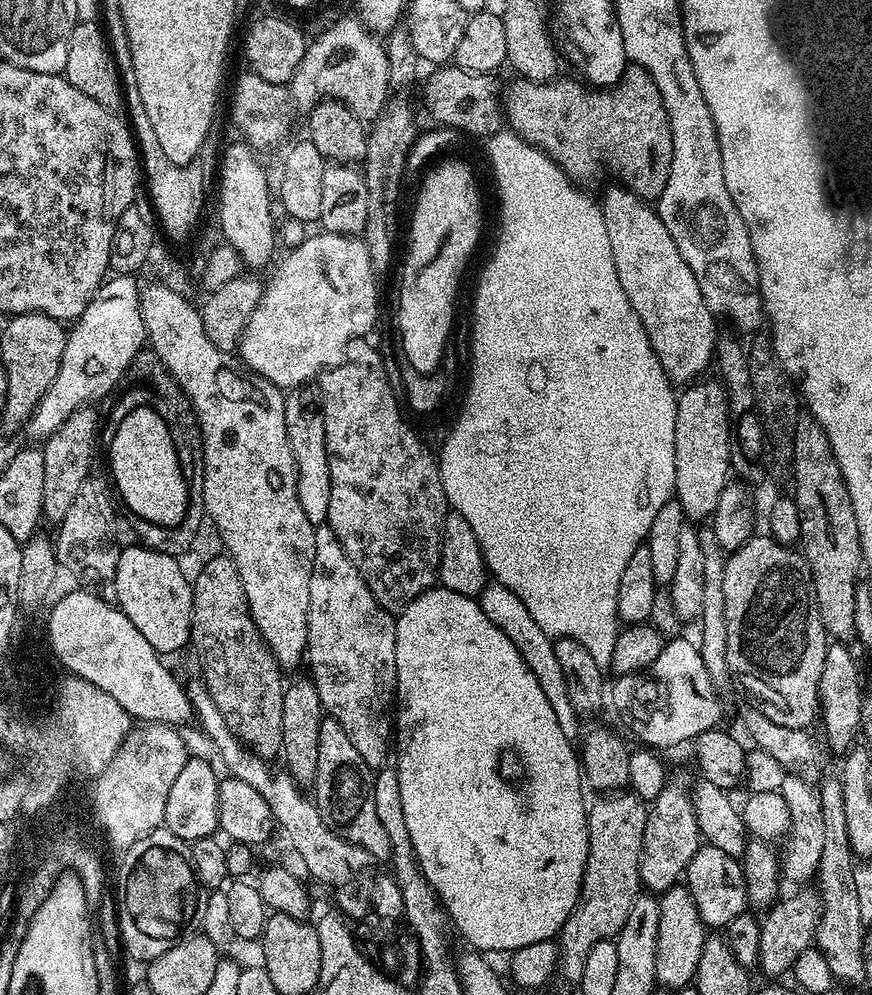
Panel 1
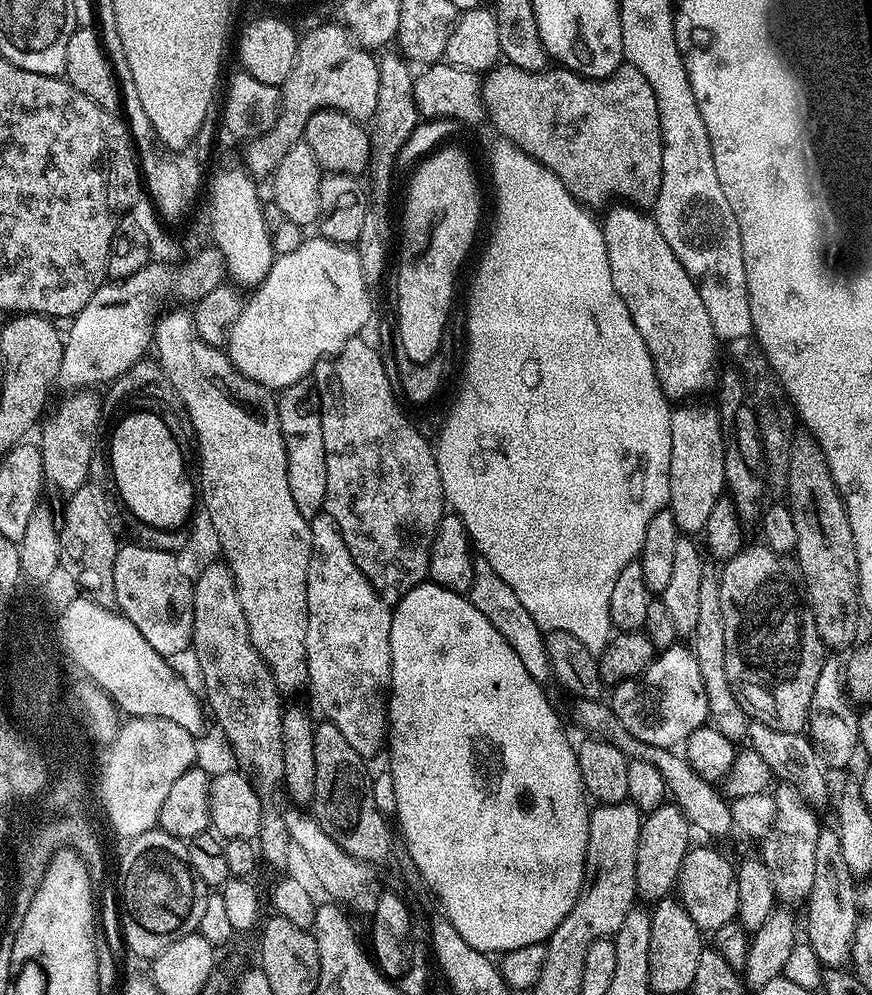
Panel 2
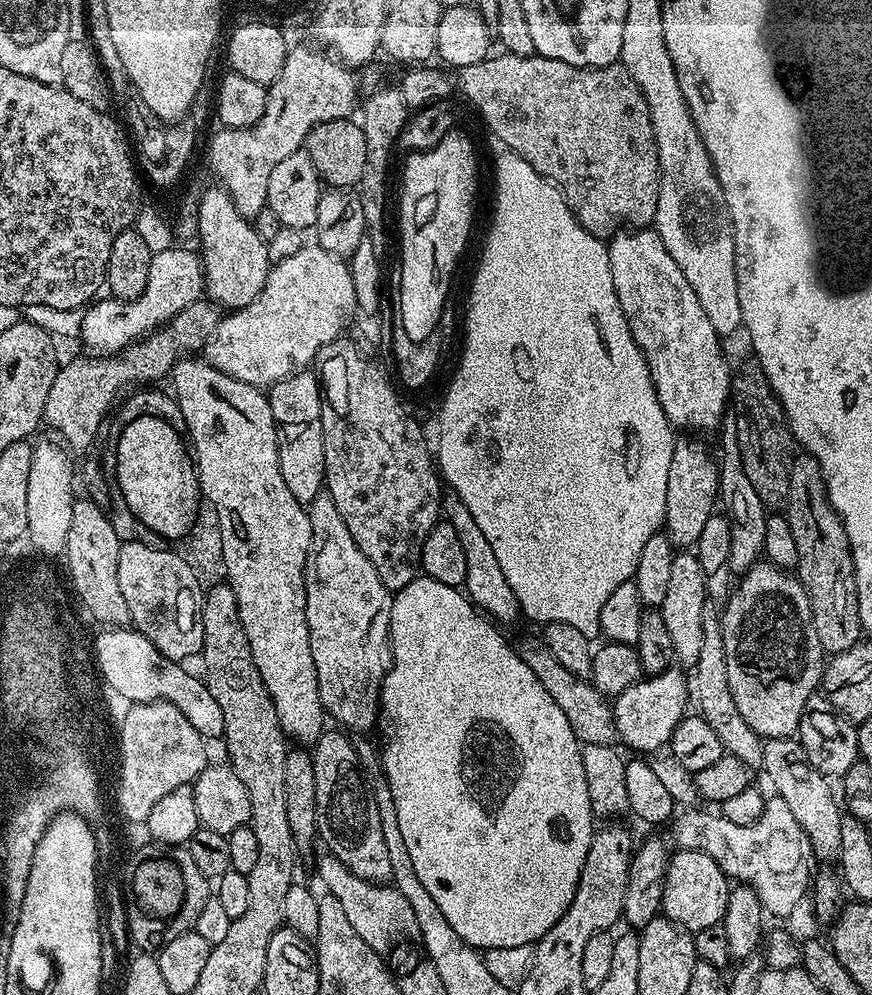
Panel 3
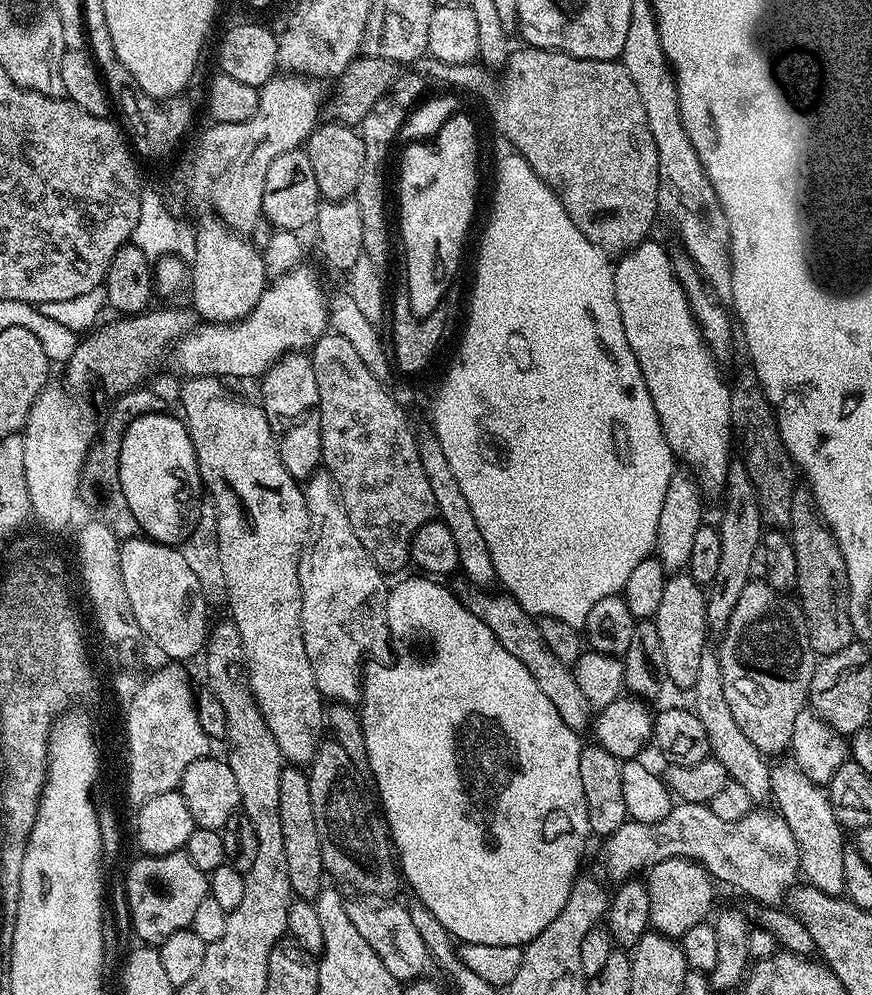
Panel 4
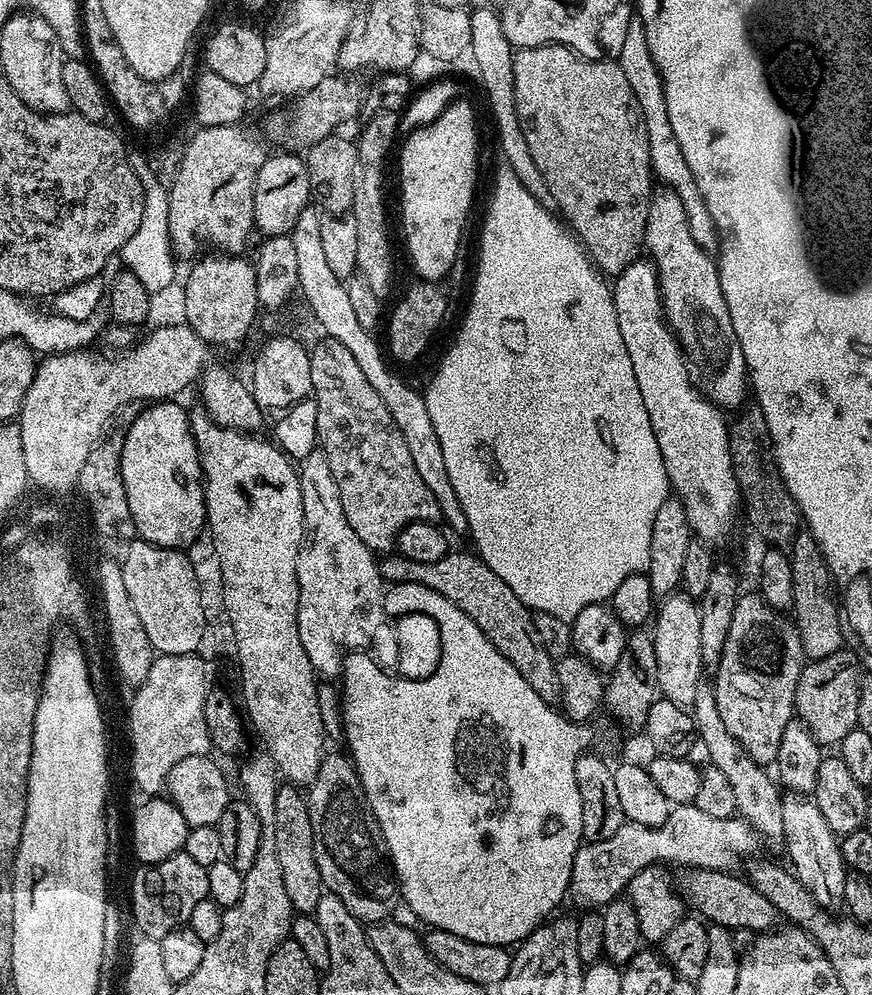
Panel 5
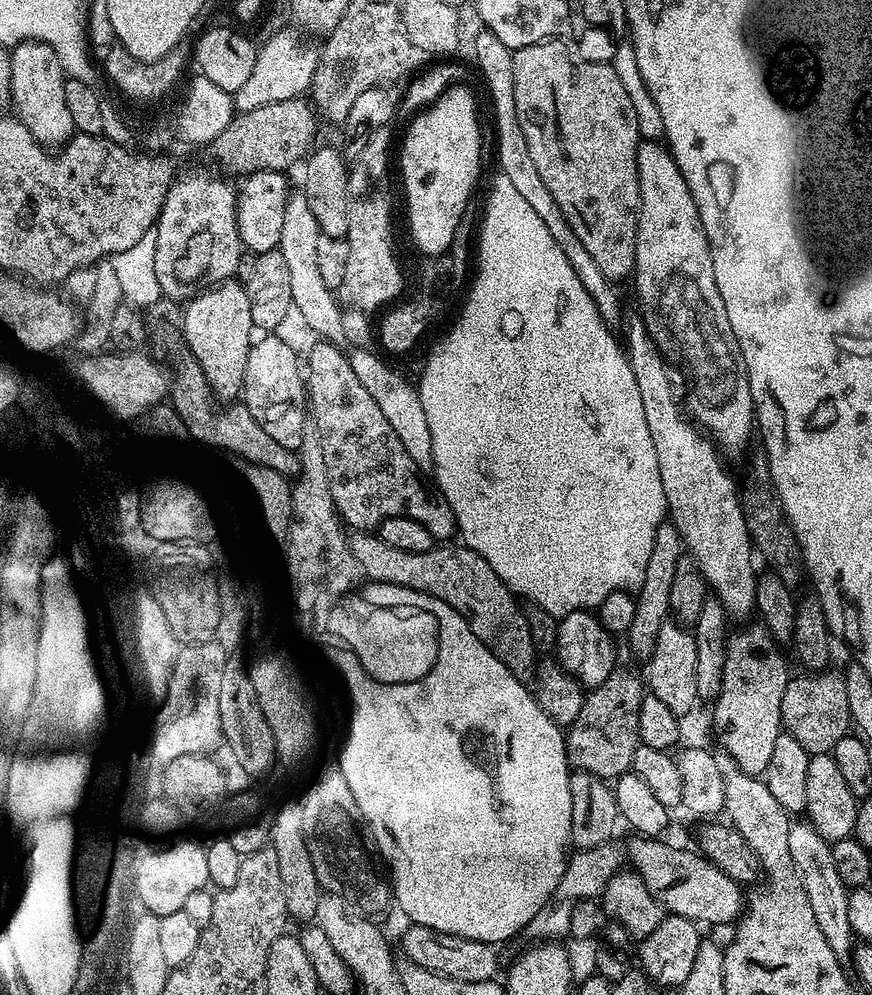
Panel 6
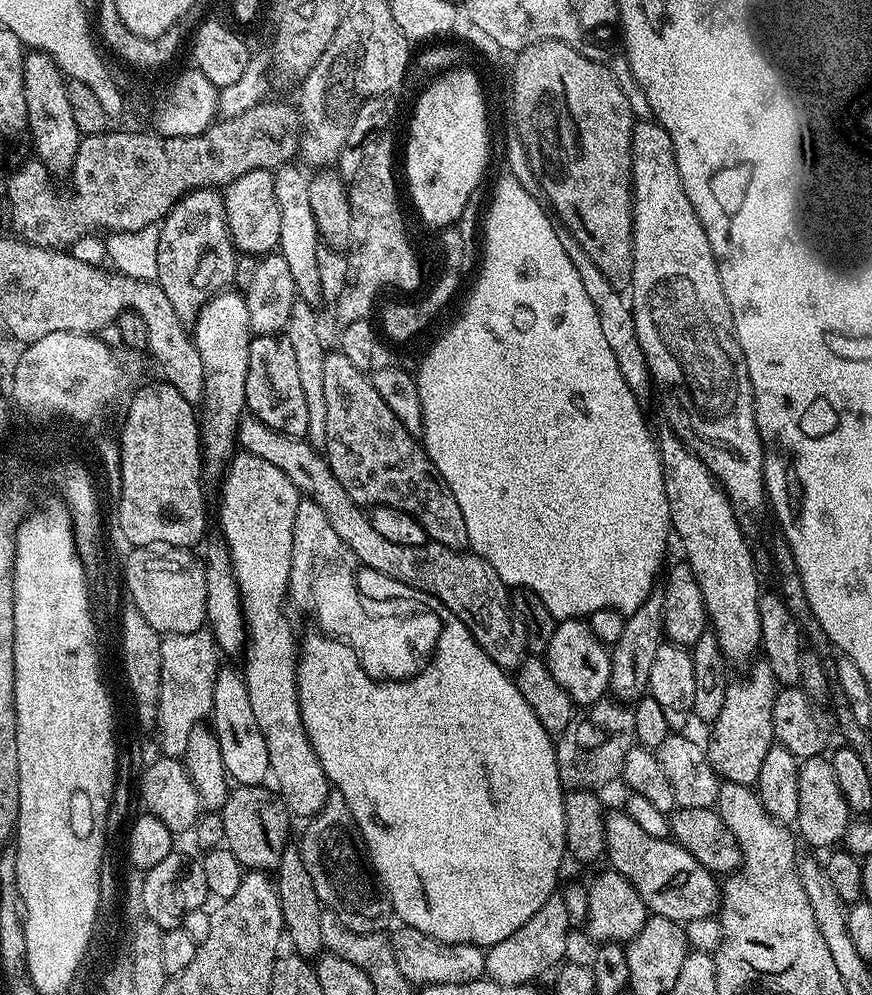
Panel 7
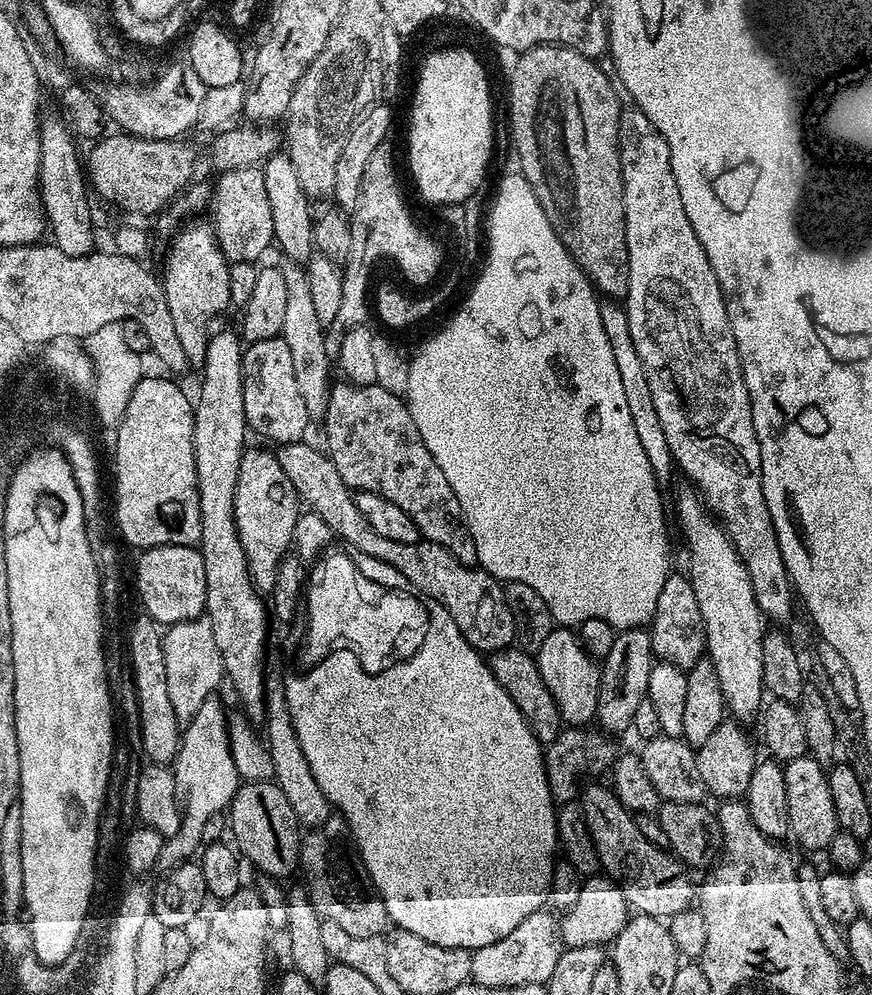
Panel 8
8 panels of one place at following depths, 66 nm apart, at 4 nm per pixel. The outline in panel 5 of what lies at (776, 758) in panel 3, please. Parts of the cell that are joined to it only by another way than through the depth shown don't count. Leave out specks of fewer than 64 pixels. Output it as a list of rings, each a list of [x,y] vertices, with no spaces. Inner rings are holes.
[[[804,794],[785,795],[782,802],[782,830],[784,831],[783,847],[788,847],[787,863],[794,875],[802,882],[802,886],[810,890],[814,902],[829,910],[843,909],[846,878],[850,872],[844,867],[838,833],[830,830],[826,818],[822,818],[822,810],[818,810],[815,799]]]

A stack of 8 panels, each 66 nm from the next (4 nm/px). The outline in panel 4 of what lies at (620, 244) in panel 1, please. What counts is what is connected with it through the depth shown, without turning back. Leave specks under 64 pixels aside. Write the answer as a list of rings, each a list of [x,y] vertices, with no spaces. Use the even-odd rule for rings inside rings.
[[[649,238],[642,241],[636,248],[631,248],[629,252],[623,253],[615,261],[612,269],[614,278],[614,298],[618,298],[618,310],[622,314],[622,330],[626,330],[626,342],[630,342],[630,350],[634,350],[634,358],[638,358],[638,366],[642,370],[642,378],[646,382],[646,390],[650,394],[650,402],[654,402],[656,411],[656,424],[664,437],[663,443],[670,446],[673,457],[680,460],[685,469],[691,470],[696,478],[696,483],[700,485],[705,493],[719,493],[723,489],[724,483],[728,481],[728,466],[733,459],[732,444],[728,439],[733,439],[734,429],[732,427],[732,407],[730,406],[730,384],[720,373],[721,365],[718,363],[712,351],[708,349],[708,344],[704,341],[704,335],[700,333],[700,328],[696,325],[696,318],[692,315],[692,308],[688,305],[688,293],[684,291],[683,286],[676,281],[676,270],[673,259],[669,256],[666,249],[660,244],[655,244],[655,239]]]

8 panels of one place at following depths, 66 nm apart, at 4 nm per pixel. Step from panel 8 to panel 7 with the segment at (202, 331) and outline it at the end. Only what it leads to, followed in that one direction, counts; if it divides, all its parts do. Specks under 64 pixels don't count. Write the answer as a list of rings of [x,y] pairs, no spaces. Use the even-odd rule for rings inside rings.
[[[210,188],[186,193],[164,217],[159,229],[155,283],[170,298],[181,322],[195,325],[202,306],[216,293],[231,289],[235,278],[238,253],[228,232],[223,195]]]

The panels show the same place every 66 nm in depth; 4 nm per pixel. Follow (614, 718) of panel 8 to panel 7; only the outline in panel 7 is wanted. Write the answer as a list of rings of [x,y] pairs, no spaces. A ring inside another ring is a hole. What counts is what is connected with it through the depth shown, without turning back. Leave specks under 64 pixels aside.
[[[653,590],[646,602],[625,619],[622,626],[622,638],[611,645],[612,669],[608,683],[611,695],[620,702],[635,702],[648,690],[650,666],[654,666],[654,654],[665,643],[664,635],[664,594]]]

